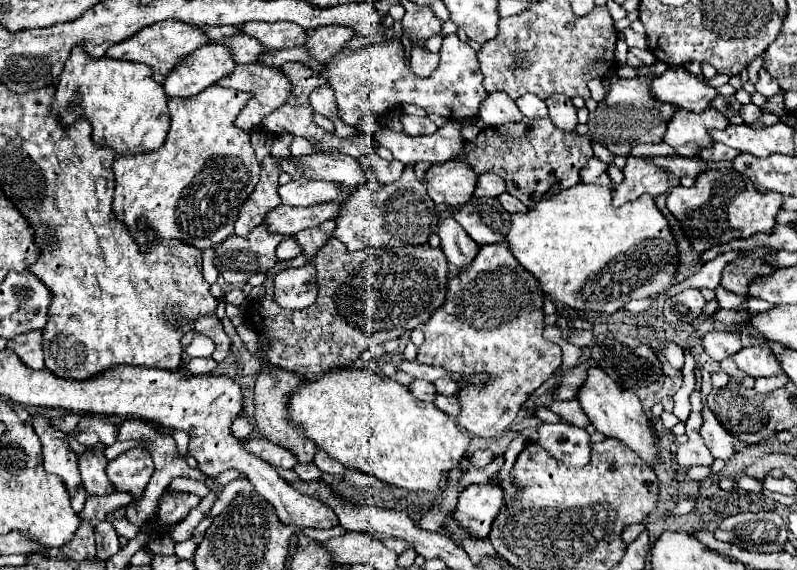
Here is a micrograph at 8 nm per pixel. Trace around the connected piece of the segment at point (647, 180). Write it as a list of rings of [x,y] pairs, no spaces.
[[[651,155],[649,157],[629,157],[623,173],[625,173],[625,179],[621,185],[615,187],[615,193],[613,193],[613,205],[617,207],[621,203],[641,197],[643,193],[657,197],[669,189],[667,171],[661,171],[657,165],[653,165]]]

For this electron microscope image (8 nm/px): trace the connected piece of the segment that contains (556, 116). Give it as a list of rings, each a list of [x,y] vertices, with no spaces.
[[[563,93],[551,95],[547,101],[549,107],[549,117],[553,119],[553,123],[557,127],[561,127],[563,131],[573,131],[577,127],[577,107],[573,105],[573,101],[569,97],[565,97]]]

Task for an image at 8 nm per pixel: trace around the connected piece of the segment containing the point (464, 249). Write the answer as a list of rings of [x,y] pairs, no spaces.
[[[449,215],[445,219],[439,219],[437,223],[437,235],[441,237],[441,249],[451,265],[457,269],[469,265],[473,257],[477,255],[479,245],[465,235],[465,229]]]

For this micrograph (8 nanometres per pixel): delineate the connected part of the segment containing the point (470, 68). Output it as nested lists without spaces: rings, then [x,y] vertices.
[[[447,35],[443,39],[443,47],[439,51],[439,65],[437,69],[429,75],[429,77],[419,77],[411,71],[409,63],[407,63],[407,55],[405,55],[405,47],[397,37],[391,37],[389,43],[373,43],[373,45],[365,45],[361,49],[345,49],[341,55],[337,55],[337,59],[331,59],[327,63],[327,71],[323,71],[327,83],[333,87],[335,91],[335,101],[337,101],[337,115],[345,125],[357,127],[363,117],[367,113],[375,113],[379,117],[387,115],[391,109],[395,107],[403,107],[403,105],[417,105],[423,107],[427,111],[427,115],[437,113],[445,119],[475,119],[479,115],[479,105],[481,101],[487,97],[485,89],[481,87],[483,75],[479,71],[479,61],[477,61],[477,53],[463,41],[459,41],[457,35]]]

